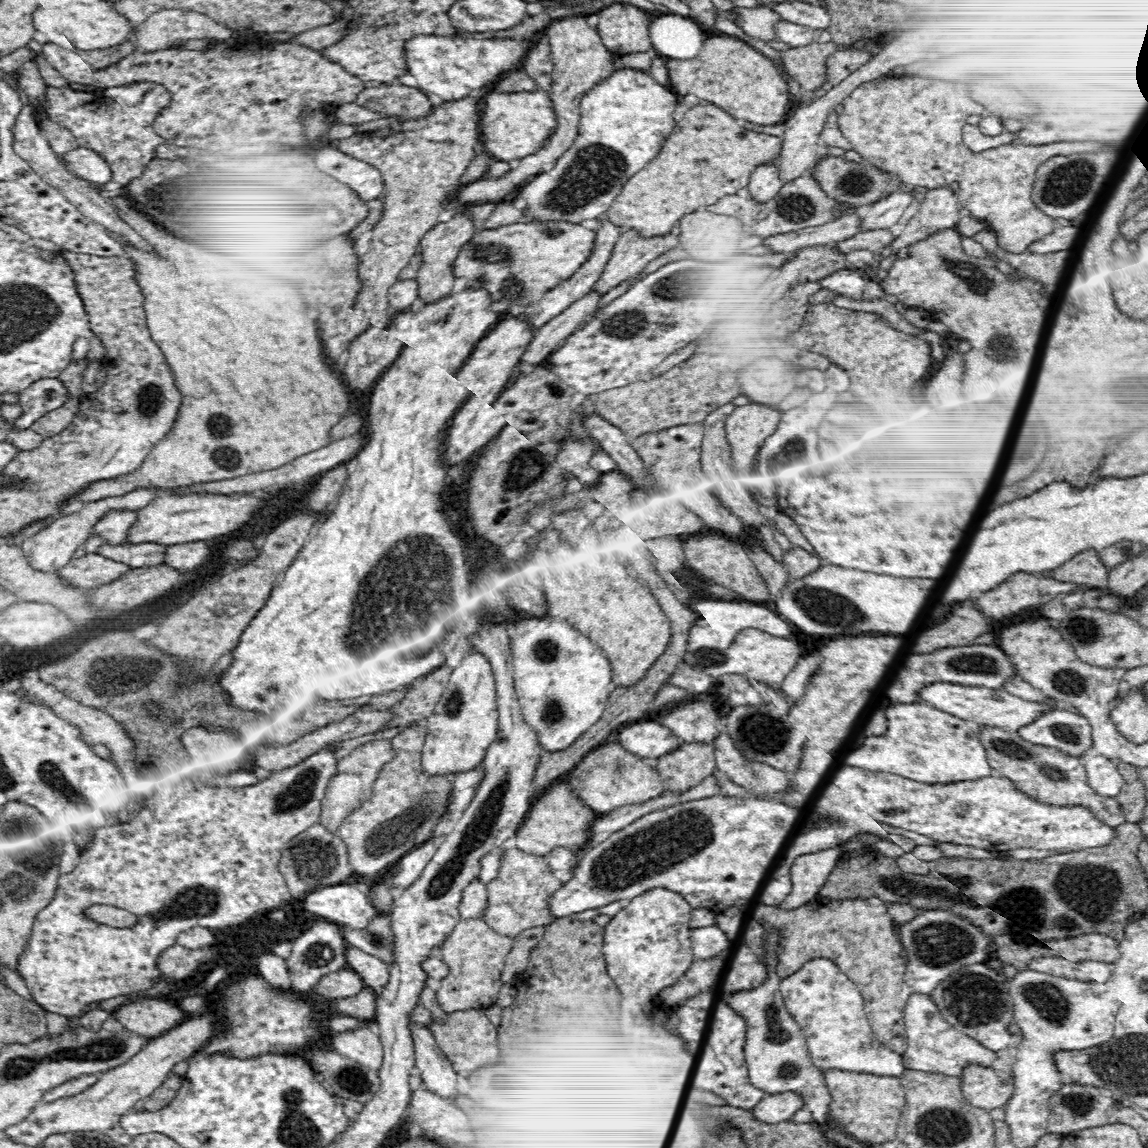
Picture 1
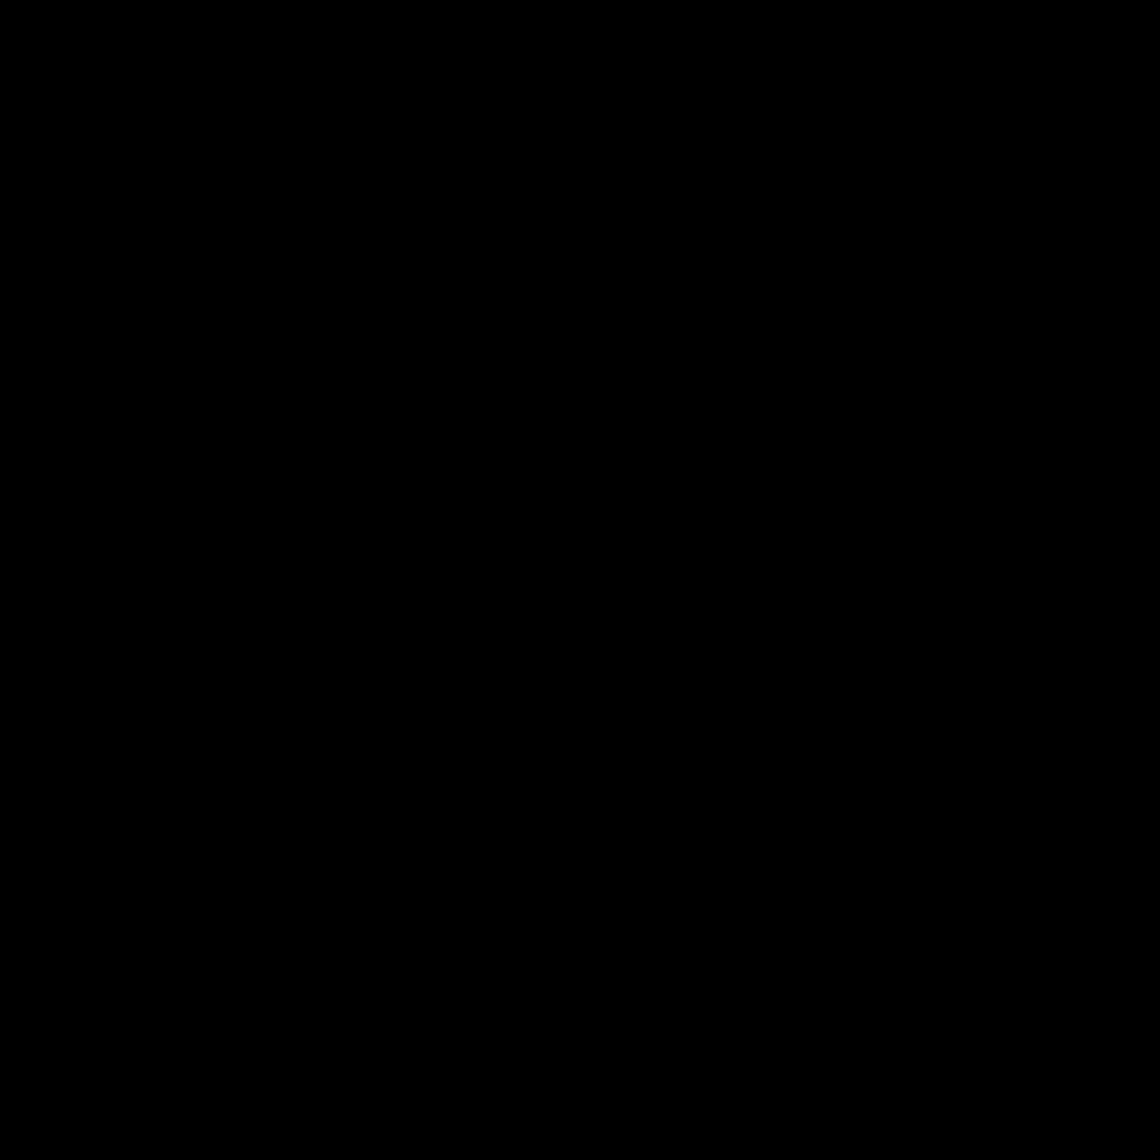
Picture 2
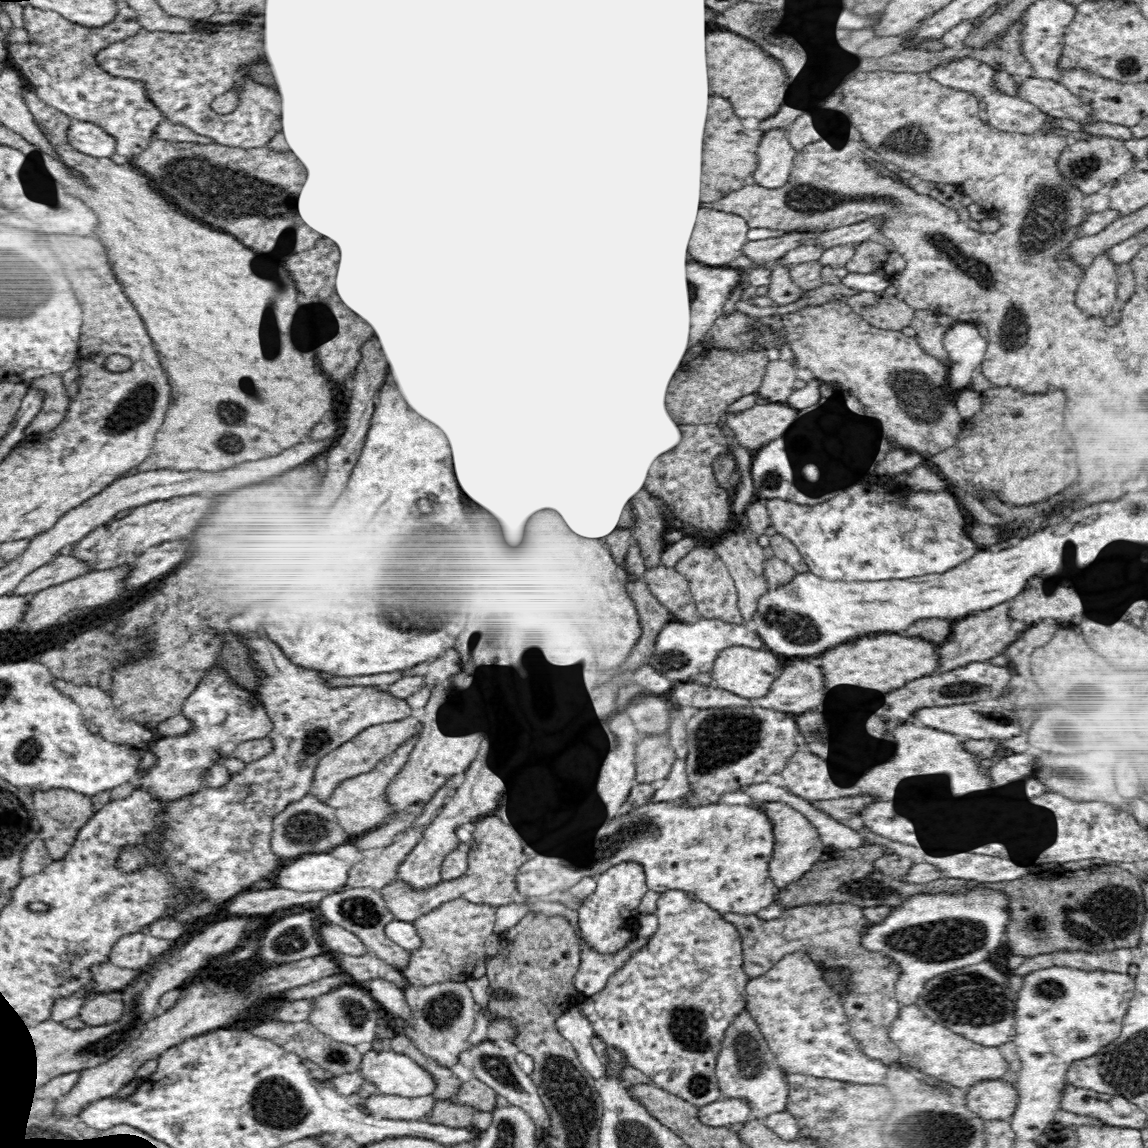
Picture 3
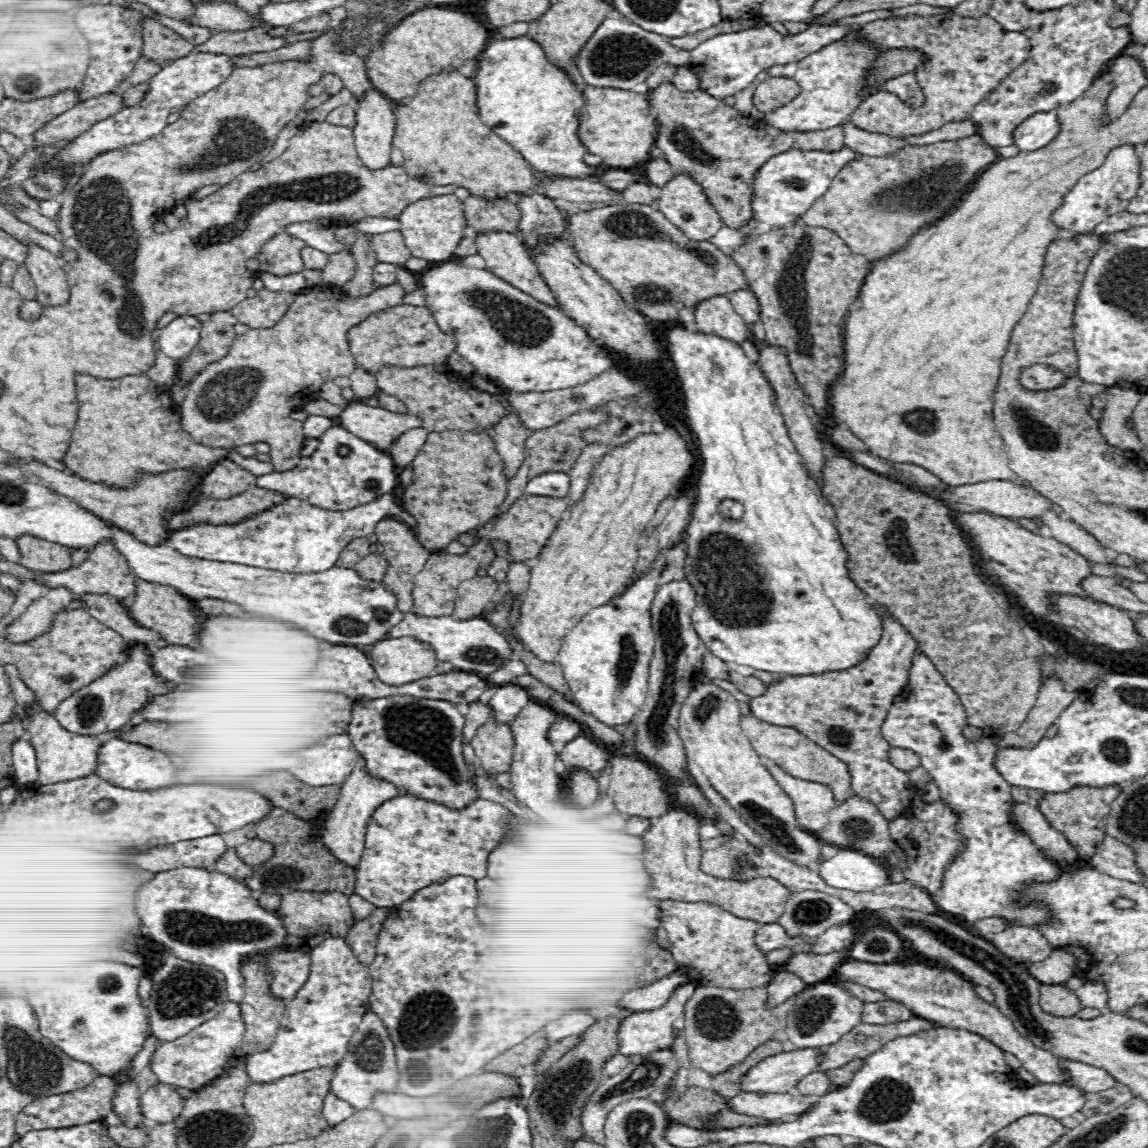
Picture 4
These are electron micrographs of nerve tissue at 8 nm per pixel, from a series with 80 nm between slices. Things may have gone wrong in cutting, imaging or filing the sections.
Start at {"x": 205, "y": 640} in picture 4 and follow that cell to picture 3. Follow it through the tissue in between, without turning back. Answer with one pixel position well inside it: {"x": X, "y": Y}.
{"x": 863, "y": 671}

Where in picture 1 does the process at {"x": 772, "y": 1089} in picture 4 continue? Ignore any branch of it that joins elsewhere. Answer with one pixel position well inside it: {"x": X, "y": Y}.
{"x": 441, "y": 1119}

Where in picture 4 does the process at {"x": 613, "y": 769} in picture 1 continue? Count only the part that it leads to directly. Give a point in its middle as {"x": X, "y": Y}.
{"x": 583, "y": 752}

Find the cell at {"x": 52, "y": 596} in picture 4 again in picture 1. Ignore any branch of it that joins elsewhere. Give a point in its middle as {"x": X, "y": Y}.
{"x": 1100, "y": 638}

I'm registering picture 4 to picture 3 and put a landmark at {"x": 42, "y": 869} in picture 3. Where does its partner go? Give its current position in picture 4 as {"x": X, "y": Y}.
{"x": 1103, "y": 868}

